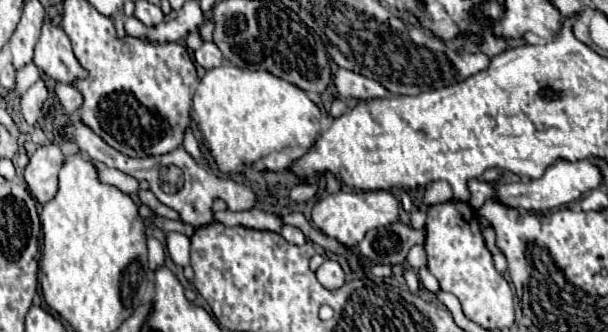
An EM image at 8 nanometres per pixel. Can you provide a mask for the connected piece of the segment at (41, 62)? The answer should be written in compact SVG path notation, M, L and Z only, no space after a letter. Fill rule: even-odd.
M45 16L41 38L35 46L33 62L53 80L71 84L77 78L85 78L87 72L81 68L77 58L73 56L71 42L63 28L53 26L51 18Z

